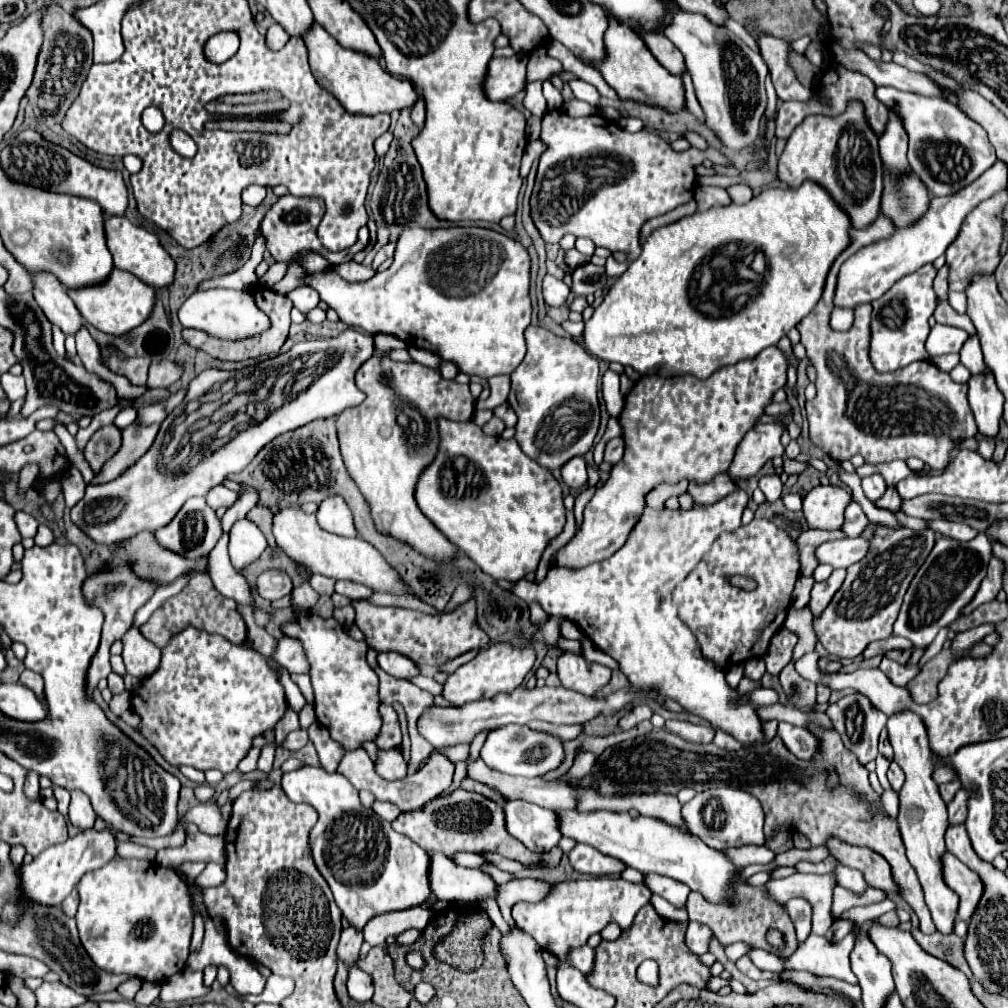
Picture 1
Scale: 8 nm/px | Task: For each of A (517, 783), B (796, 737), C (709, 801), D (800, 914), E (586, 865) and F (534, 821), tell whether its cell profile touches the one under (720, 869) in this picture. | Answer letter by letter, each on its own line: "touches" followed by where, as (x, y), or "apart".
A: touches (566, 809)
B: apart
C: touches (702, 840)
D: apart
E: touches (603, 853)
F: touches (559, 825)

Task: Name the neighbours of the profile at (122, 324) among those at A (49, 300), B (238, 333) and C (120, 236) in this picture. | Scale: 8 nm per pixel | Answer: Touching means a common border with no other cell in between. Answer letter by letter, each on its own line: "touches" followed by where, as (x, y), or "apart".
A: touches (76, 307)
B: apart
C: touches (136, 277)

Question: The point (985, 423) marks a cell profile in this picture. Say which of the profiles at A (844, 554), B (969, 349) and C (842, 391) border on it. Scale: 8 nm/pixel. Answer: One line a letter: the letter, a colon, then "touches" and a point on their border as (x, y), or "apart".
A: apart
B: touches (980, 372)
C: touches (971, 409)

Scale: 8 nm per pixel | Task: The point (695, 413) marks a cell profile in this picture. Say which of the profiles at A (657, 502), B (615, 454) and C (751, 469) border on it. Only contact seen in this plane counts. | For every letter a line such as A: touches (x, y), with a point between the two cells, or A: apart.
A: touches (666, 483)
B: touches (623, 450)
C: touches (738, 445)

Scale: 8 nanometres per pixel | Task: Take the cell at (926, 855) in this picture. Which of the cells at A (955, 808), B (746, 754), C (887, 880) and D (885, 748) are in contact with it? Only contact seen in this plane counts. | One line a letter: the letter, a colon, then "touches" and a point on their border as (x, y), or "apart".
A: touches (947, 815)
B: touches (916, 875)
C: apart
D: touches (890, 743)

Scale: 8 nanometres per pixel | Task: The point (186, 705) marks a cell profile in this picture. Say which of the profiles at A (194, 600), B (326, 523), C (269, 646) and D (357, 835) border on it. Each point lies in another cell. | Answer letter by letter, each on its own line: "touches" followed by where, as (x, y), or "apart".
A: touches (205, 632)
B: apart
C: touches (259, 652)
D: apart

